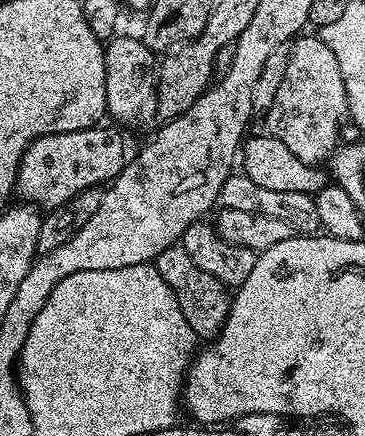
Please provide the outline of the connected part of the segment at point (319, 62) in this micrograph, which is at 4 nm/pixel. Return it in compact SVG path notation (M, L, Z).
M298 37L292 43L290 60L287 64L286 75L283 76L282 86L264 118L266 117L265 122L269 125L268 133L272 137L281 141L294 156L299 156L303 164L317 166L324 163L339 145L337 137L341 134L341 121L346 121L349 101L347 100L347 88L343 84L343 72L339 72L335 54L327 48L327 44L321 42L320 37L305 37Z

